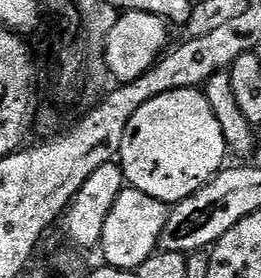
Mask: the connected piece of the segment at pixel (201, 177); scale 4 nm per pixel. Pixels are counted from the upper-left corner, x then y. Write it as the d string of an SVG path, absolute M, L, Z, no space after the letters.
M196 88L171 90L154 96L130 116L122 136L118 164L131 189L146 192L154 200L175 204L198 192L221 170L230 149L206 96Z

